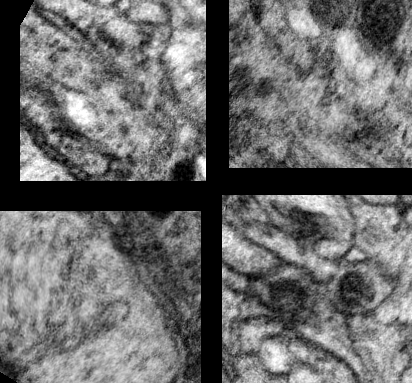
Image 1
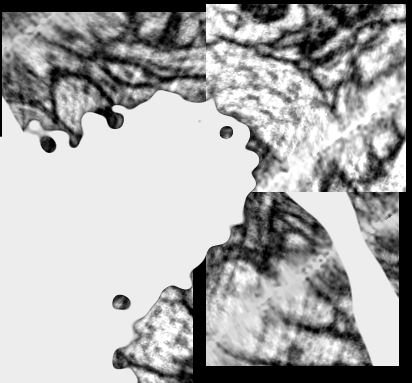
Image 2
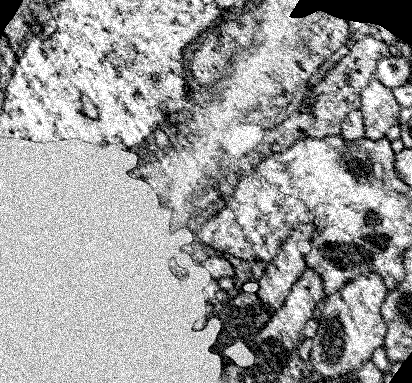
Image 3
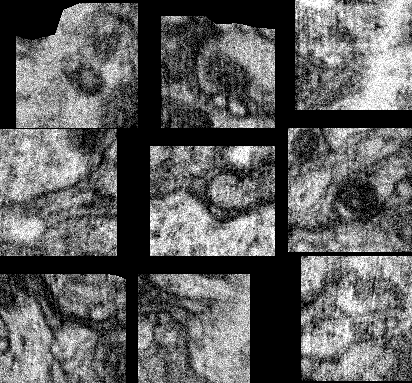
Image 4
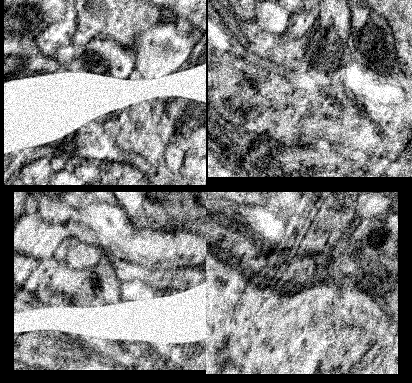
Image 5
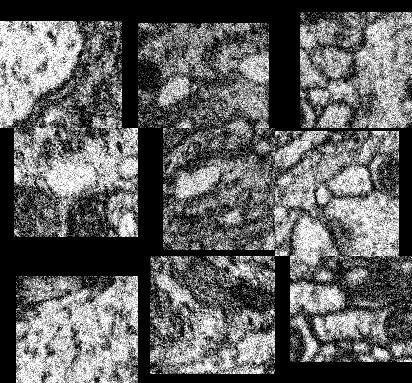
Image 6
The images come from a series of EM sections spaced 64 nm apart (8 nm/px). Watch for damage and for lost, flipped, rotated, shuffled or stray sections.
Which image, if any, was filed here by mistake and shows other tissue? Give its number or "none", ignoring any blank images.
2

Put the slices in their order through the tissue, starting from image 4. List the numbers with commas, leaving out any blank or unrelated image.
4, 3, 6, 1, 5

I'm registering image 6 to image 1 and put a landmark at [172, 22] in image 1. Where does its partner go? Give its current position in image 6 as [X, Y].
[361, 60]

